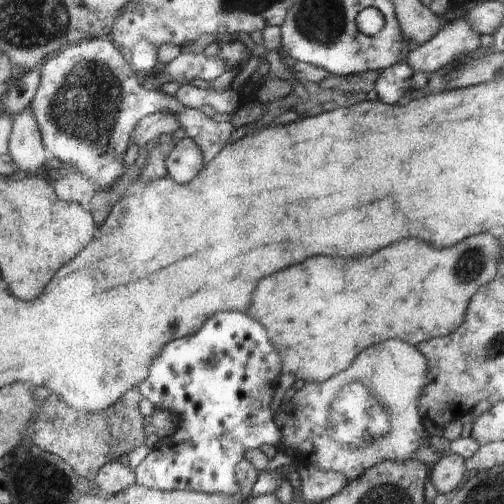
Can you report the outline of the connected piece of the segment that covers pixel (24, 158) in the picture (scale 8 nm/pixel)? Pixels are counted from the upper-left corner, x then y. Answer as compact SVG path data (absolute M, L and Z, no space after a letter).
M30 105L13 118L7 154L17 164L21 175L36 172L49 157Z

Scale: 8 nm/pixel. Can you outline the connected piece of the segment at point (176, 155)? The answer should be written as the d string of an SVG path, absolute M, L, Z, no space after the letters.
M178 135L174 149L165 158L167 176L178 184L188 184L205 165L203 152L192 138Z

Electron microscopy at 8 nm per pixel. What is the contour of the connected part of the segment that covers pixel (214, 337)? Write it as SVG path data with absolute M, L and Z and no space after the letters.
M220 312L211 316L204 323L202 330L196 332L195 335L180 337L168 341L168 348L164 348L164 352L159 352L158 358L152 362L152 376L148 375L148 384L138 384L139 391L144 398L151 401L157 410L169 410L179 416L179 428L168 439L160 440L154 449L140 462L135 469L136 482L138 484L158 489L161 491L194 491L205 493L220 493L225 495L241 495L240 485L234 478L234 468L236 464L242 460L244 452L250 446L262 446L262 444L272 444L277 448L282 446L282 430L272 420L270 414L270 402L272 402L272 394L274 394L274 384L278 384L280 378L280 352L275 348L274 342L271 340L271 332L262 326L256 319L252 318L246 312Z

